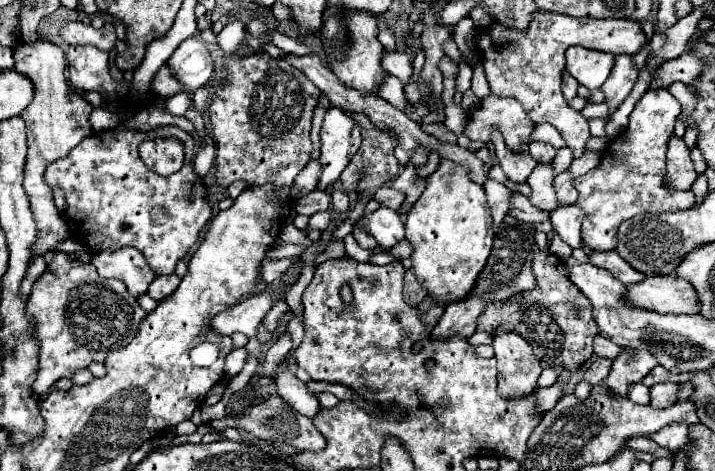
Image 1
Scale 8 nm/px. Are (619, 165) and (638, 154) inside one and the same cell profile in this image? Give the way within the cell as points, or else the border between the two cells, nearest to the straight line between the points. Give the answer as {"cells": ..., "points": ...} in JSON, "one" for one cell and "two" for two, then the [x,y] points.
{"cells":"one","points":[[631,165]]}

